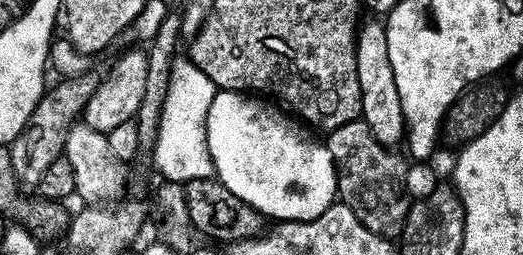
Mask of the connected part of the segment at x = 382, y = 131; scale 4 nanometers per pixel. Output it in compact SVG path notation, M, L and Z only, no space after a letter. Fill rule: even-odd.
M381 20L361 22L356 33L356 75L360 79L362 96L361 120L368 123L372 135L382 145L397 146L406 132L404 111L400 107L400 91L396 91L396 79L392 75L392 63L388 63L388 39Z

